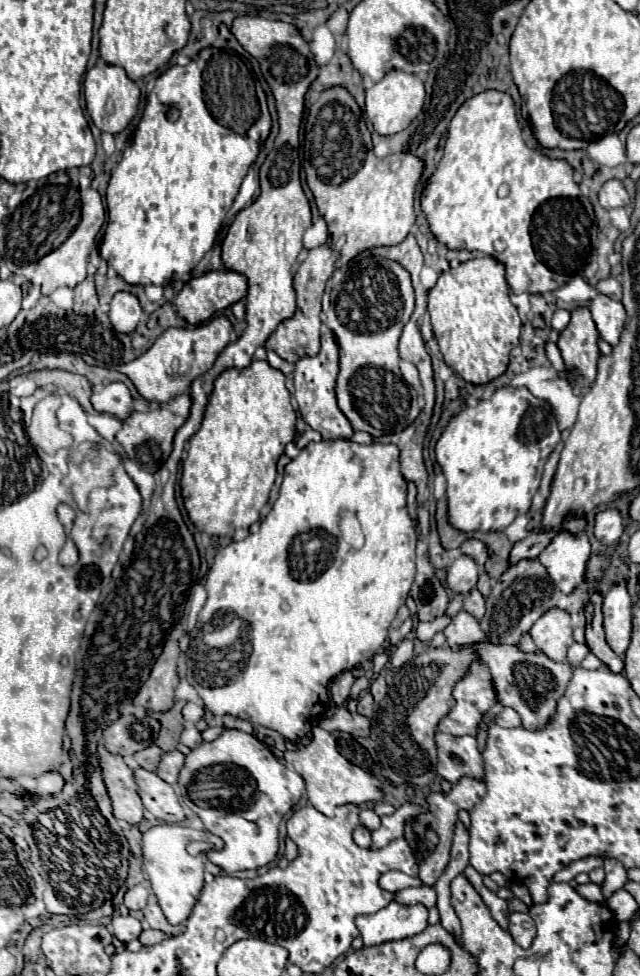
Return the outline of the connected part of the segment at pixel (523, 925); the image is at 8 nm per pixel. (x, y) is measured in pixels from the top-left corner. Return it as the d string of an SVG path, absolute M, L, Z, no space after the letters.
M513 912L509 916L509 934L521 948L529 948L531 940L535 938L535 922L529 914Z

